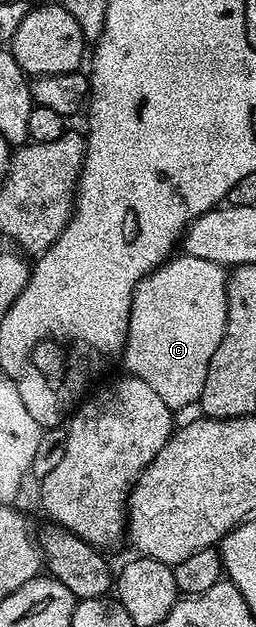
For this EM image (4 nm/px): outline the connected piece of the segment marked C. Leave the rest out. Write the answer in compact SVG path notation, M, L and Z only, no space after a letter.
M181 253L179 256L173 256L164 263L153 269L151 274L144 277L143 280L132 291L132 307L128 313L128 336L122 343L122 359L124 358L124 366L129 375L134 378L146 380L146 384L150 384L150 388L154 388L154 392L158 392L158 396L162 396L162 400L166 400L166 404L174 412L191 402L199 402L200 393L206 384L206 376L210 368L210 360L214 356L214 352L218 348L218 344L224 335L226 328L226 320L228 319L228 274L225 267L214 264L210 260L198 260L198 256L190 256Z

